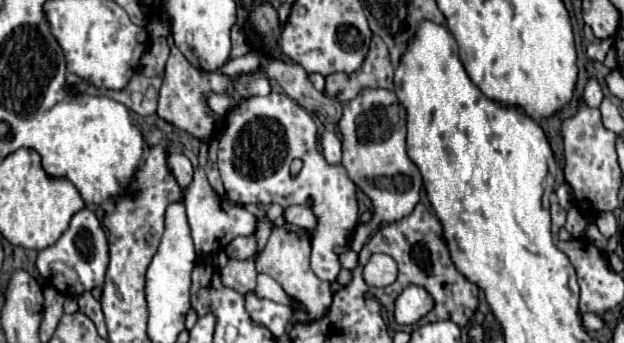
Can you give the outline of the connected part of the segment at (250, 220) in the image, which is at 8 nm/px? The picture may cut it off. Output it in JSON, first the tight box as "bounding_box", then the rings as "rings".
{"bounding_box":[183,166,257,256],"rings":[[[201,166],[195,168],[193,182],[185,190],[183,202],[185,202],[185,208],[187,208],[187,218],[189,218],[189,226],[191,226],[197,256],[221,252],[221,250],[225,250],[229,246],[229,242],[233,238],[247,236],[247,234],[255,232],[257,218],[253,214],[249,214],[245,208],[241,208],[241,206],[229,206],[227,202],[223,202],[217,196],[217,192],[213,192],[213,188],[211,188],[211,184],[209,184],[209,180],[207,180]]]}

